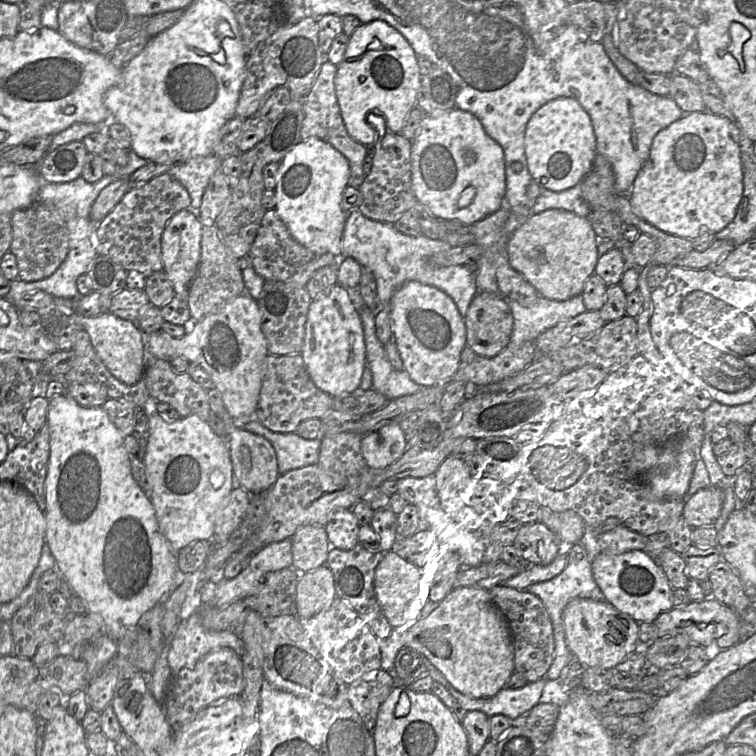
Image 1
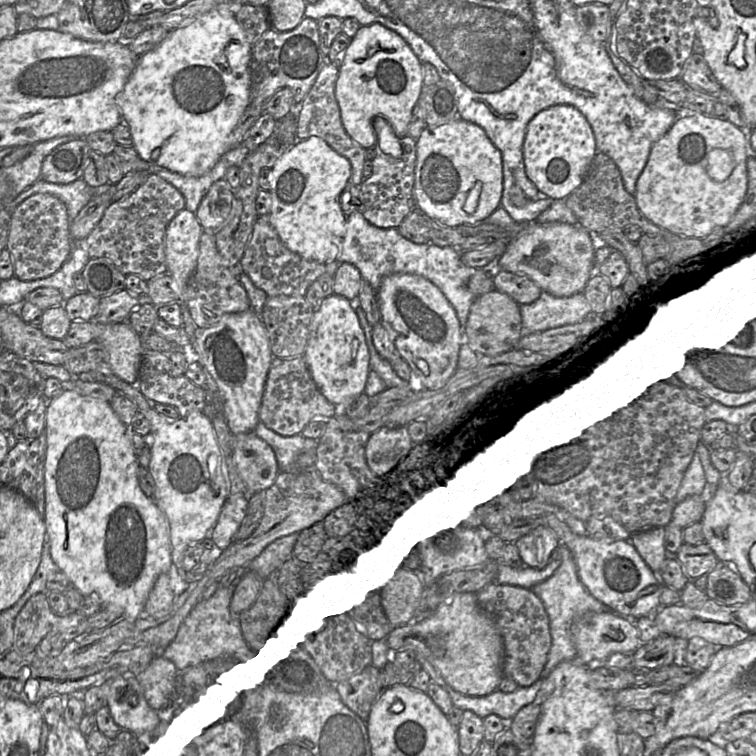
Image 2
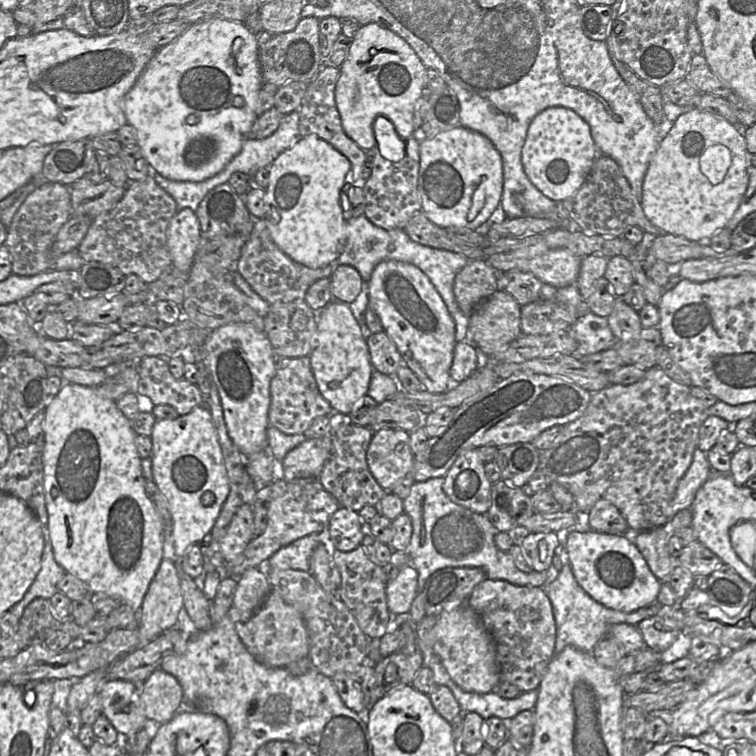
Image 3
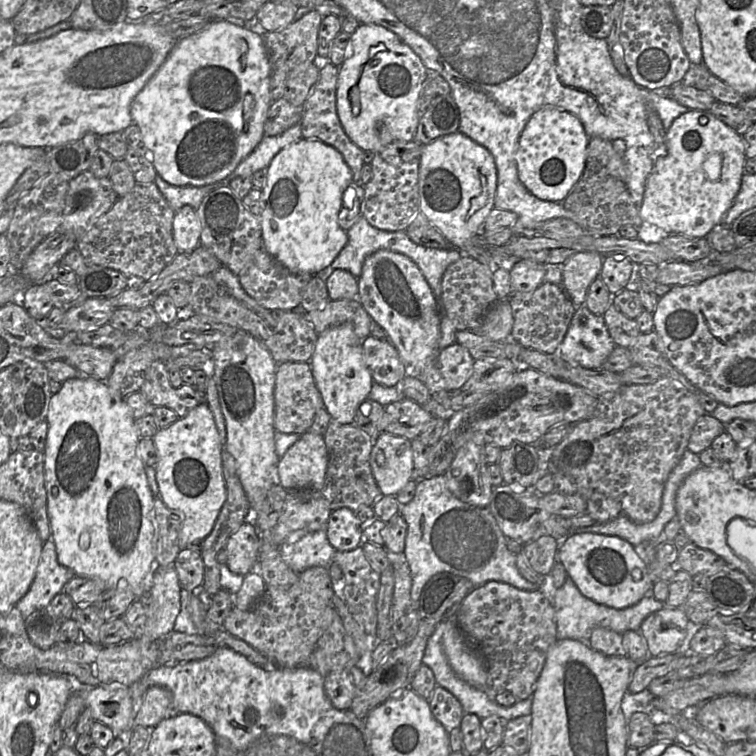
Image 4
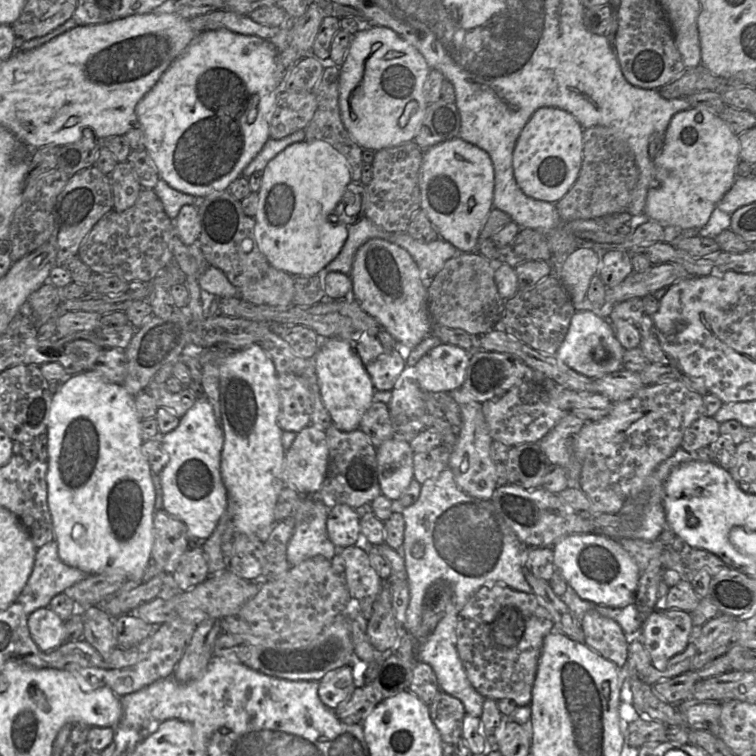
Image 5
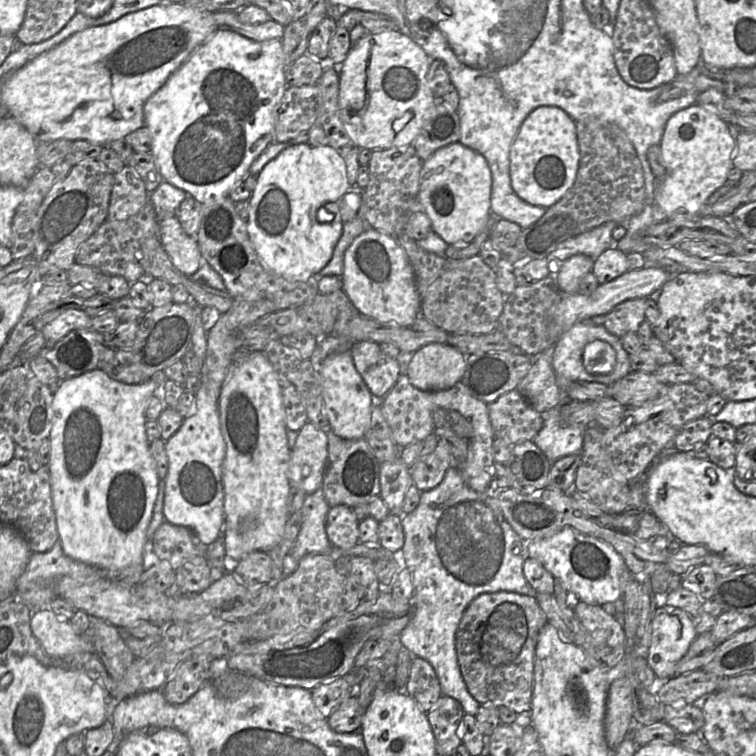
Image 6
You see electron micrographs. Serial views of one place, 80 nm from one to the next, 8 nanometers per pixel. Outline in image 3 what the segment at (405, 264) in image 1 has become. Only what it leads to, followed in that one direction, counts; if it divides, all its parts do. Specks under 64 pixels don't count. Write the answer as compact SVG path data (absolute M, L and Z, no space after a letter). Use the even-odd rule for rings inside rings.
M364 215L345 221L345 235L345 248L334 262L334 266L338 264L353 266L360 273L363 281L367 283L376 265L382 261L397 260L415 265L430 279L446 304L455 323L456 342L468 340L469 317L458 306L453 292L453 285L457 273L470 259L454 251L438 249L415 242L404 229L384 229L376 226Z

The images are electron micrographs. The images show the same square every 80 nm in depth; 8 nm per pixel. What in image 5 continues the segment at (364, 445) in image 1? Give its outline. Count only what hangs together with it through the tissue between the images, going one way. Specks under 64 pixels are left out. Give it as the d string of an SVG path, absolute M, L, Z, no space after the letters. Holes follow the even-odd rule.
M392 437L376 448L381 495L397 502L413 478L413 454L409 442Z

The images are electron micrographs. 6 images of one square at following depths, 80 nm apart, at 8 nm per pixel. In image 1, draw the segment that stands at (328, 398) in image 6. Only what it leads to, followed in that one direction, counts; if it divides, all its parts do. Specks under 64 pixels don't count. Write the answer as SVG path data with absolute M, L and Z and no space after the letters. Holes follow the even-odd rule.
M335 284L328 293L311 300L300 354L312 382L331 397L351 395L360 388L367 366L364 329L347 289Z

